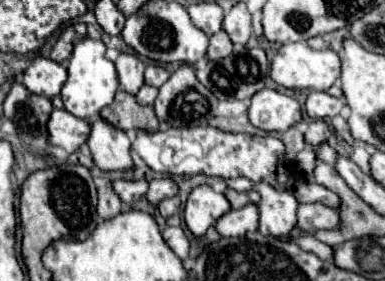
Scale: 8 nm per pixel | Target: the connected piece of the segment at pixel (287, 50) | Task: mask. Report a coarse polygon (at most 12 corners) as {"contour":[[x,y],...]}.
{"contour":[[283,44],[271,78],[285,88],[329,90],[341,74],[331,48]]}

